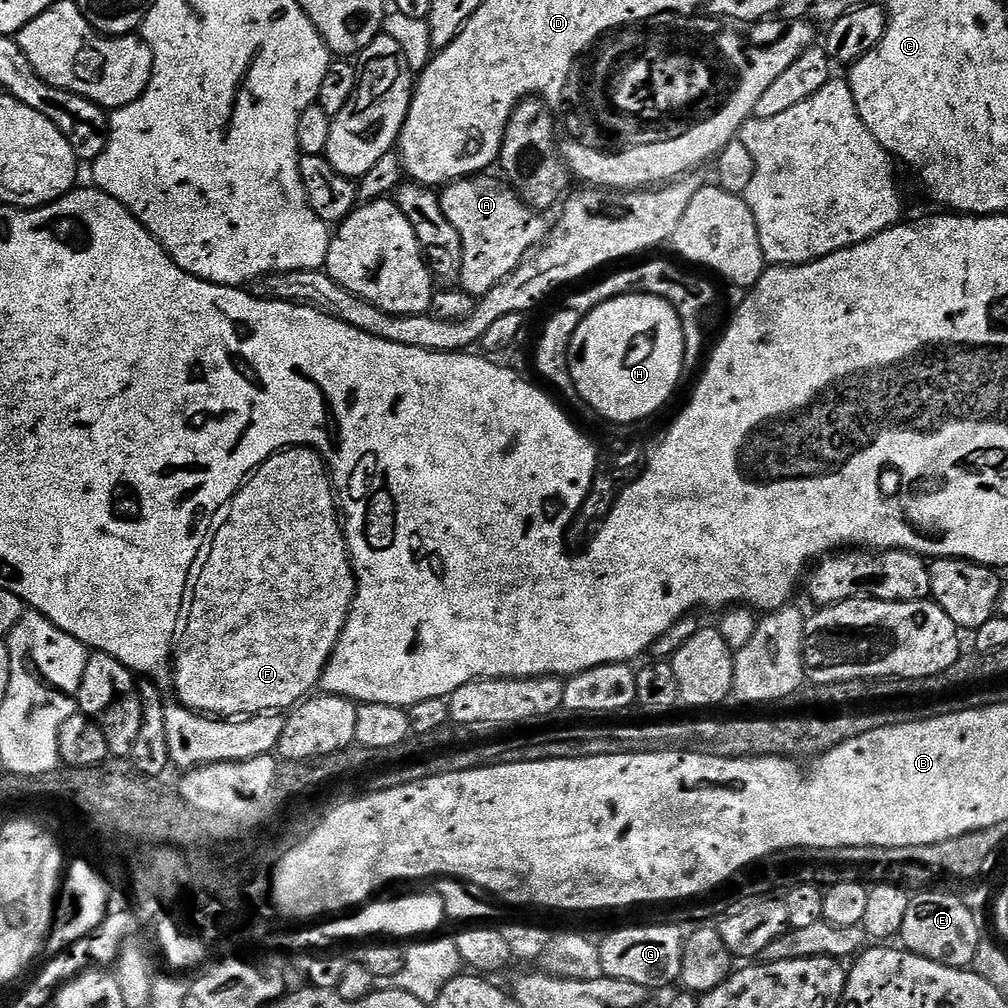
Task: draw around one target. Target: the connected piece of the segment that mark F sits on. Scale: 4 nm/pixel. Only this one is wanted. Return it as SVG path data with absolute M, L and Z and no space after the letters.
M291 446L277 450L240 485L223 516L221 524L220 521L213 523L198 550L198 558L194 558L194 566L190 566L182 610L176 614L176 638L172 649L174 667L170 677L171 683L176 683L175 699L190 711L213 718L251 718L261 714L280 714L295 708L317 691L320 675L332 657L348 612L352 609L352 600L356 596L356 573L352 571L348 539L344 536L338 497L332 486L332 477L328 475L328 465L313 448Z

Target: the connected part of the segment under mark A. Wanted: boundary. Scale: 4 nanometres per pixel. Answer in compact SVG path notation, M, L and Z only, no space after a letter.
M477 174L445 184L438 192L442 214L446 214L450 226L458 230L458 238L462 238L458 284L473 298L485 296L508 279L529 253L548 239L550 231L549 221L544 221L539 211L528 207L516 195L515 188L500 180L495 180L492 174Z

